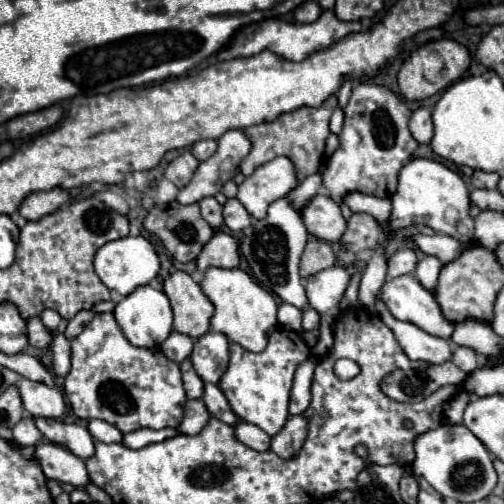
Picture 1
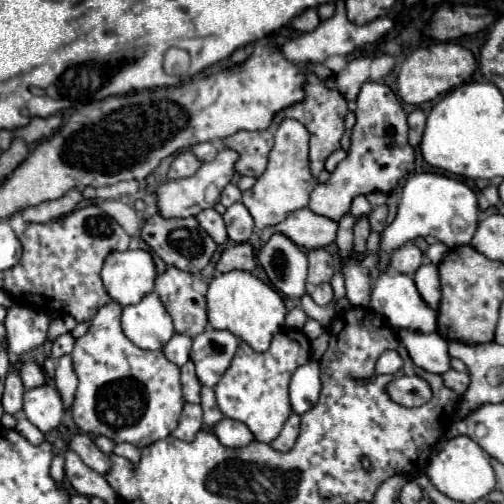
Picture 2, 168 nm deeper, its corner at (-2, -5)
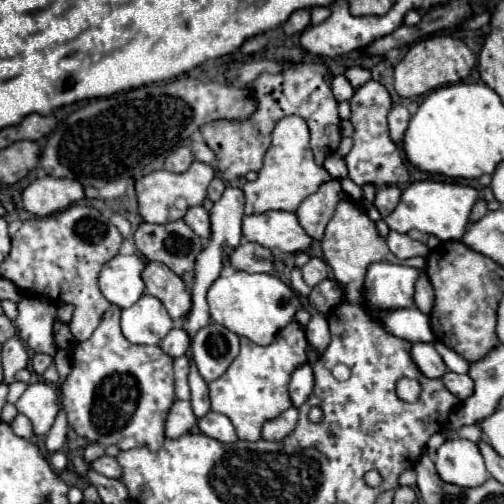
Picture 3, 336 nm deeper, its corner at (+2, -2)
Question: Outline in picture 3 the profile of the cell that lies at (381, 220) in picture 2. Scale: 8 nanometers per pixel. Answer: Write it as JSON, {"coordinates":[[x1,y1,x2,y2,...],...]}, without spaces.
{"coordinates":[[387,186,387,188,381,188,377,190,377,196,375,196,375,208,381,212,383,218,387,218,393,208,397,206,399,202,399,196,401,196,401,190,397,186]]}

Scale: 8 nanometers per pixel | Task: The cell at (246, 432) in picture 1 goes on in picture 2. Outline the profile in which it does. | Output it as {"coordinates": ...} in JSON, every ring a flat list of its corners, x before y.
{"coordinates":[[221,419,219,423,215,423,213,433,225,447,245,447,253,441,253,435,247,429,247,425,235,419]]}

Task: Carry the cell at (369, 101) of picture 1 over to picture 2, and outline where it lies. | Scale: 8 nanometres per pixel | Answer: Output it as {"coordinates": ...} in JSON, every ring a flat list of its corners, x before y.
{"coordinates":[[367,81,357,97,357,123,353,127,353,139,349,157,343,159,331,173,325,185,317,185,309,199,309,209,327,219,339,221,347,211,355,195,367,195,373,191,389,193,401,179,413,173,415,153,407,141,407,113,403,111,397,95,383,83]]}

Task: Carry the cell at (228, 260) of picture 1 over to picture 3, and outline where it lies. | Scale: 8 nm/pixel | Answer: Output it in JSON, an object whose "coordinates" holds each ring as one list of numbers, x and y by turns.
{"coordinates":[[245,242,237,246,229,262,235,270,245,270,245,272,271,272,273,270,273,256,267,248,255,242]]}

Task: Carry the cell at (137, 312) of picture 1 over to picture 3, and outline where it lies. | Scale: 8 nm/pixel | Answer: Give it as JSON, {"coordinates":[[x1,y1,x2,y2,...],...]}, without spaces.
{"coordinates":[[143,294,131,308,125,308,121,312,121,332,131,344,159,344,171,328,173,328,173,322,171,322,167,310,151,294]]}

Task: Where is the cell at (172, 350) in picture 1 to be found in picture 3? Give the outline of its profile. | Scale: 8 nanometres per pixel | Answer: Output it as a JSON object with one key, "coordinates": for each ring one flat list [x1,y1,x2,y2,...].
{"coordinates":[[173,328,161,342,159,342,159,348,169,354,171,358,179,358,179,356,185,356,187,350,189,350,189,334,183,330,183,328]]}

